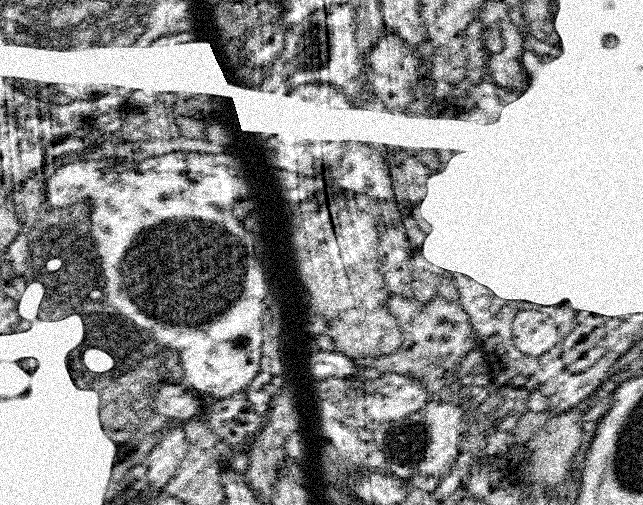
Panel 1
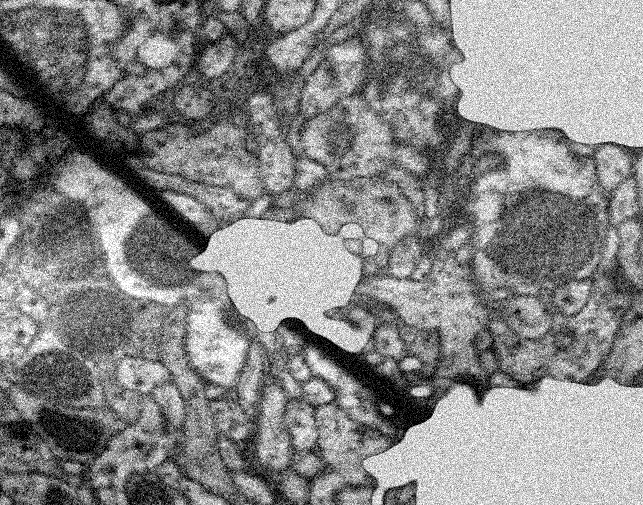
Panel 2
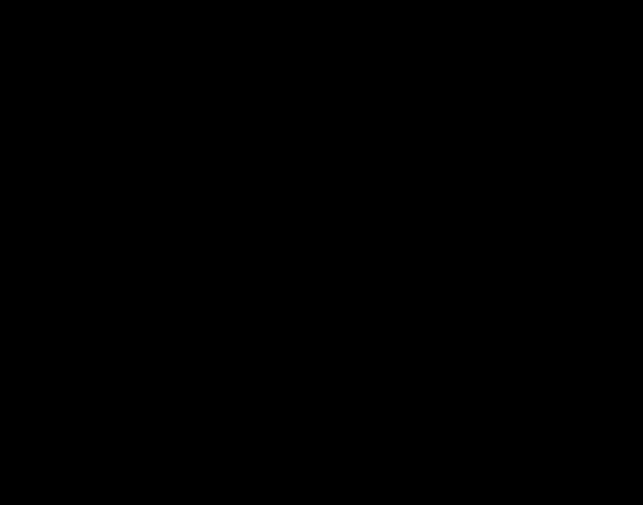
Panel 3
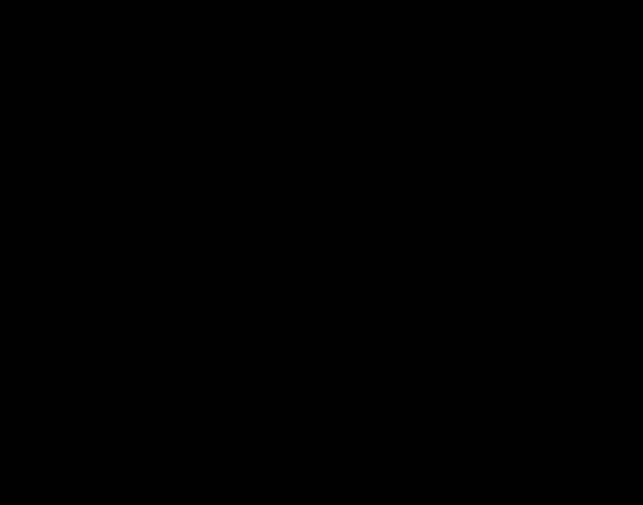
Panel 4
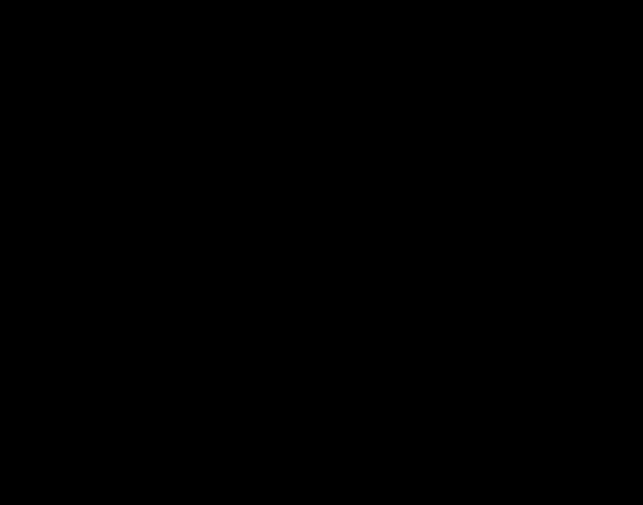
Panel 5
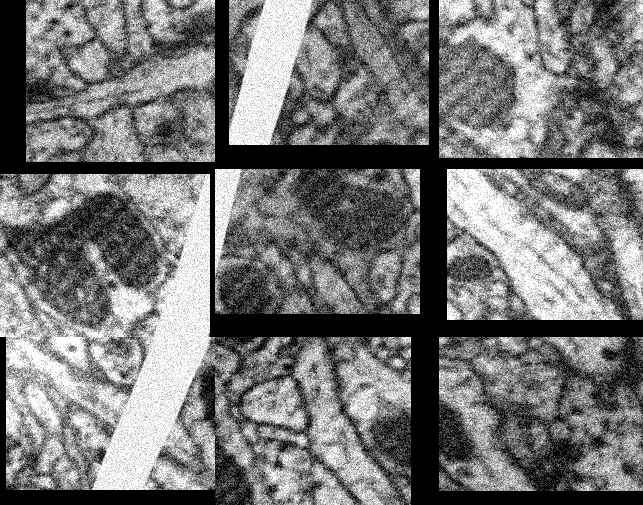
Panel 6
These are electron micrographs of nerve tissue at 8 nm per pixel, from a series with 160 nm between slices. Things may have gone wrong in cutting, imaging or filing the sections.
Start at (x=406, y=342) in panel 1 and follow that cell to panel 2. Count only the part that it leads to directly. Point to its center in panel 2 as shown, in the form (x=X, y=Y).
(x=445, y=301)

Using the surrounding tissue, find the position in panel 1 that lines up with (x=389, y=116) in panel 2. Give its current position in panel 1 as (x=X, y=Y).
(x=368, y=94)

